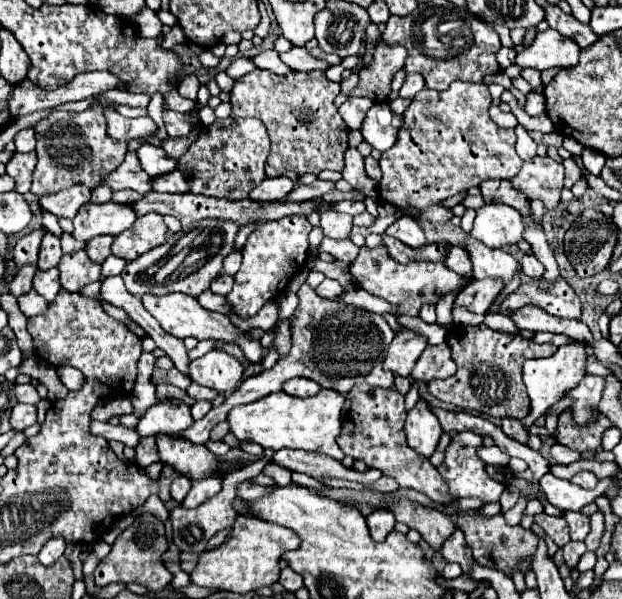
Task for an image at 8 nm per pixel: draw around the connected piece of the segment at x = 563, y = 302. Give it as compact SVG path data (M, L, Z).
M539 280L527 286L523 284L503 300L499 312L507 314L531 302L535 302L535 306L541 306L543 310L559 318L581 318L581 312L583 312L577 292L565 280L559 280L557 286L551 286Z

